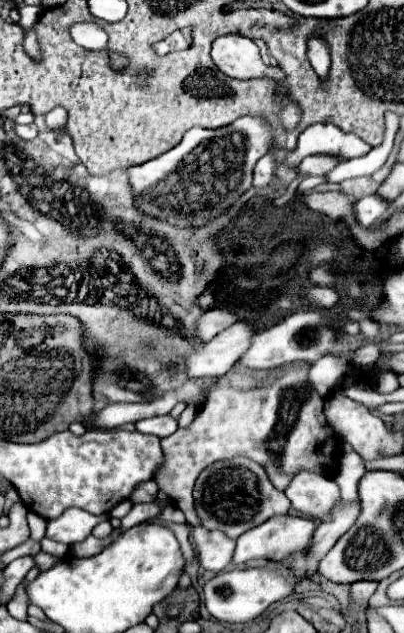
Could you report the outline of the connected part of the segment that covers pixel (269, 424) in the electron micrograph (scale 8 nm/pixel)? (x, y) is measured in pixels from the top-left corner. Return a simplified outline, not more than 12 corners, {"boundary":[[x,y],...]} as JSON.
{"boundary":[[309,365],[245,391],[221,379],[161,439],[155,481],[189,525],[193,483],[245,455],[285,491],[337,443]]}

